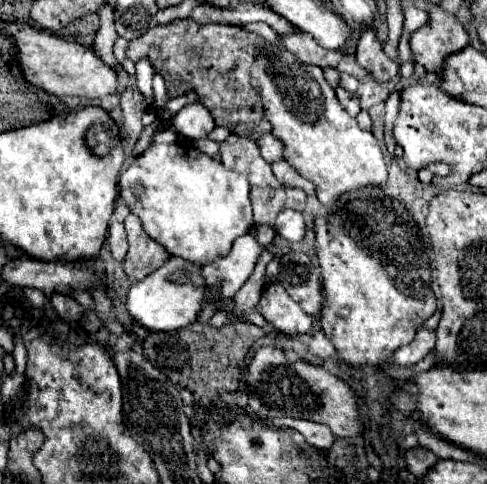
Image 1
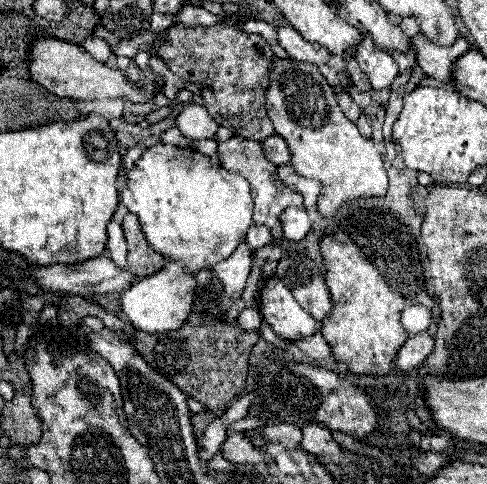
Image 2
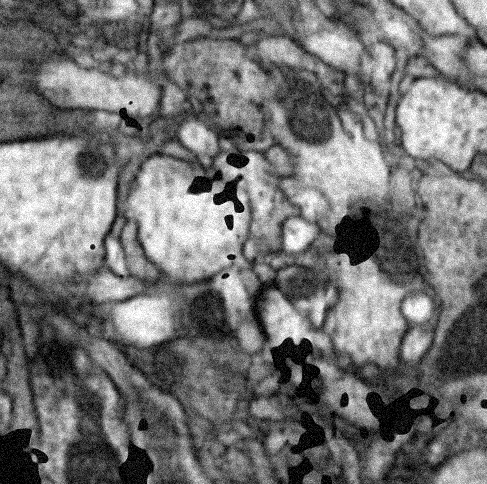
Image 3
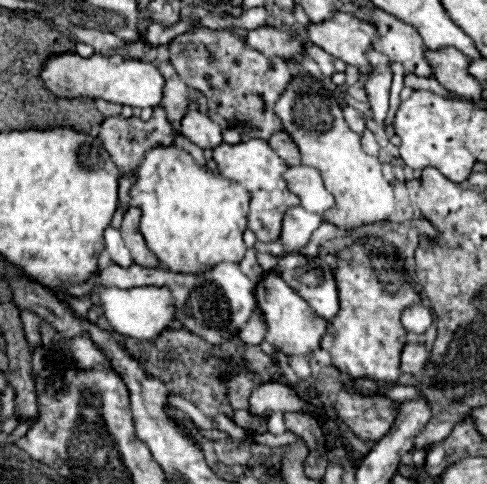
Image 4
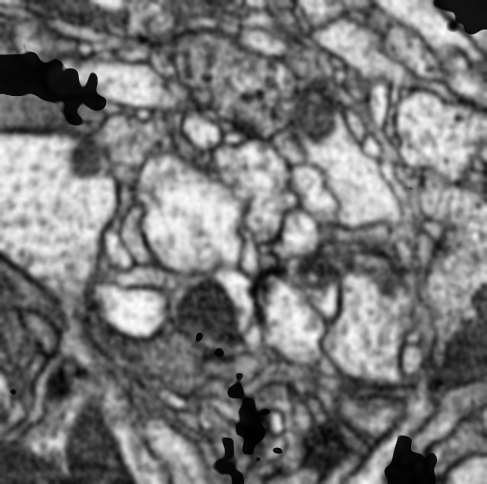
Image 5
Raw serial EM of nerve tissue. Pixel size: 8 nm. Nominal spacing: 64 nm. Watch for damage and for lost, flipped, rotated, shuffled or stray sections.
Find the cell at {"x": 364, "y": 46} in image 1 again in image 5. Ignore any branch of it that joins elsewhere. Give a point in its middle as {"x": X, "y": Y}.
{"x": 378, "y": 103}

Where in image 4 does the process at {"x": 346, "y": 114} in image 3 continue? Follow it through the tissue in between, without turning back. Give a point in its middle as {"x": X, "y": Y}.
{"x": 353, "y": 119}

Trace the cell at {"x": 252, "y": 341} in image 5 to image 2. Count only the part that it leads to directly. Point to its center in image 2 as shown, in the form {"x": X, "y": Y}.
{"x": 251, "y": 319}

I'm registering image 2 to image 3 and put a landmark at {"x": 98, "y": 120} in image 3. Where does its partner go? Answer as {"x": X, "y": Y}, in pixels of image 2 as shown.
{"x": 99, "y": 109}

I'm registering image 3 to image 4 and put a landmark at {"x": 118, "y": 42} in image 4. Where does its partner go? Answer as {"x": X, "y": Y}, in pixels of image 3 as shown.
{"x": 117, "y": 53}

